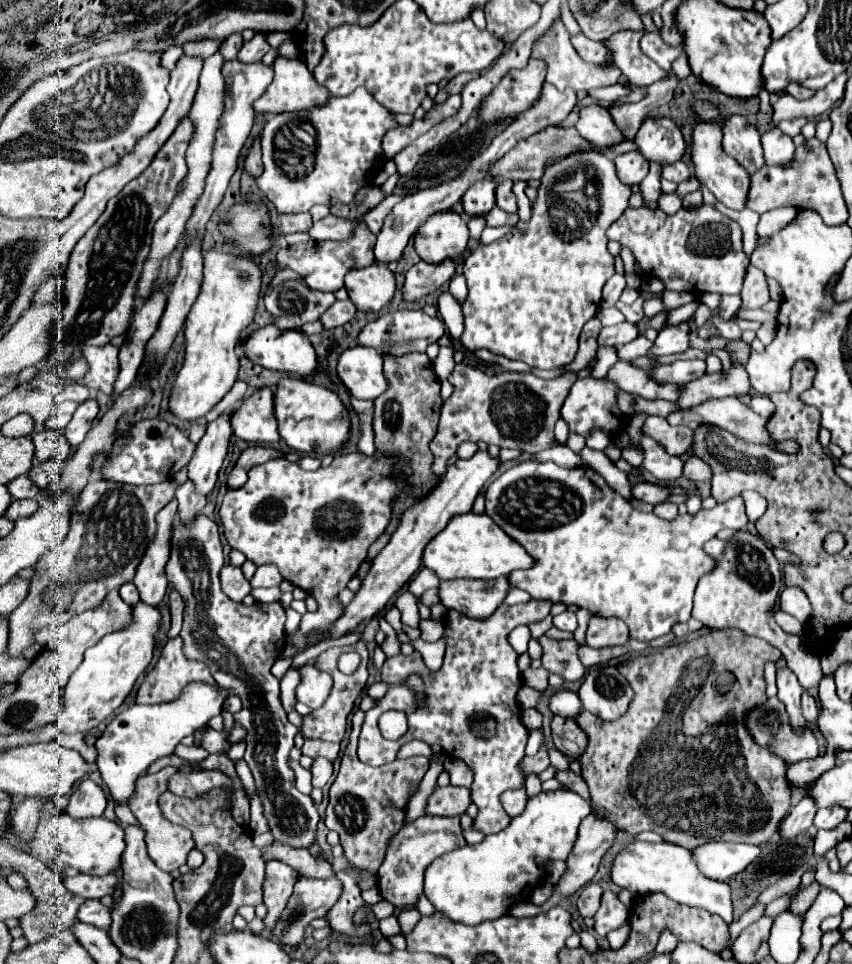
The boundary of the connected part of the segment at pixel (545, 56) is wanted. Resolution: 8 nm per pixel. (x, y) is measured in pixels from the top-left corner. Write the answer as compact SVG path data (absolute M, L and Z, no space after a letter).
M560 19L554 21L554 25L548 29L548 33L544 33L540 39L536 39L536 45L532 47L532 59L542 59L548 65L546 81L558 89L572 87L574 91L590 91L594 87L614 85L620 77L620 69L614 65L612 67L598 67L598 65L588 65L586 61L582 61L580 55L574 51L572 43L570 43L570 33L566 31L566 27L562 25Z

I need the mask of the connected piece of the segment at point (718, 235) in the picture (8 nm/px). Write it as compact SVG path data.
M710 205L680 209L674 215L666 215L660 209L650 211L648 207L626 209L610 225L606 235L608 239L630 247L636 261L642 265L642 271L658 277L664 287L672 291L740 295L750 265L750 259L742 249L742 231L738 223Z

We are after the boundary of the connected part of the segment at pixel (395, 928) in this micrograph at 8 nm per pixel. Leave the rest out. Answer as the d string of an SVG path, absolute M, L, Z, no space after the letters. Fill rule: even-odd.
M392 915L392 917L388 917L388 919L382 919L382 921L380 921L380 931L382 931L382 935L386 935L386 937L398 935L398 933L400 933L398 919L396 919L394 915Z

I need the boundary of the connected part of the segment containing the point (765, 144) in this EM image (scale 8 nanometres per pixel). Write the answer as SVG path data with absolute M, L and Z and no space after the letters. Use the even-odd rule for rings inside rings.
M772 127L762 135L762 149L766 165L788 163L794 155L794 143L788 135L784 135L778 127Z

